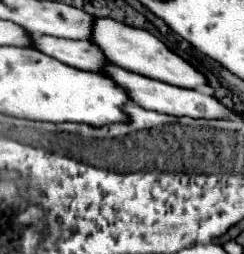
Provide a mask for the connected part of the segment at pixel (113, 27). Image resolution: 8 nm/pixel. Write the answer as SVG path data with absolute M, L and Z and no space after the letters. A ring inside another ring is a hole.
M96 19L96 27L92 31L92 43L96 43L104 51L110 63L126 71L134 71L138 75L160 79L164 83L174 83L176 87L188 87L188 89L198 89L208 83L206 77L194 65L172 53L160 39L156 39L152 33L144 29L136 29L112 19Z

